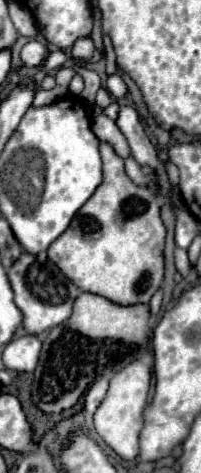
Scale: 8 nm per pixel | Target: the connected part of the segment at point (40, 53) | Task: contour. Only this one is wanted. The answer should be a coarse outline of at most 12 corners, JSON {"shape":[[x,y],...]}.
{"shape":[[29,40],[21,50],[25,66],[41,66],[47,48]]}

